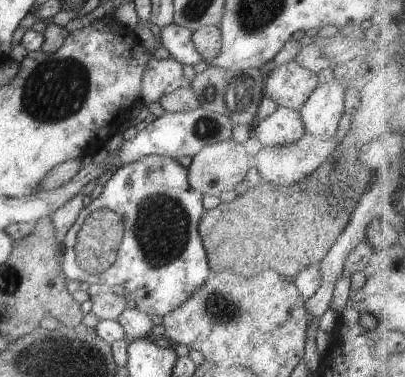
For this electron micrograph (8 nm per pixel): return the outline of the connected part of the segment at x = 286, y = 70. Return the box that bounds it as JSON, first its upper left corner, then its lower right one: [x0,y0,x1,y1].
[263,61,316,111]

